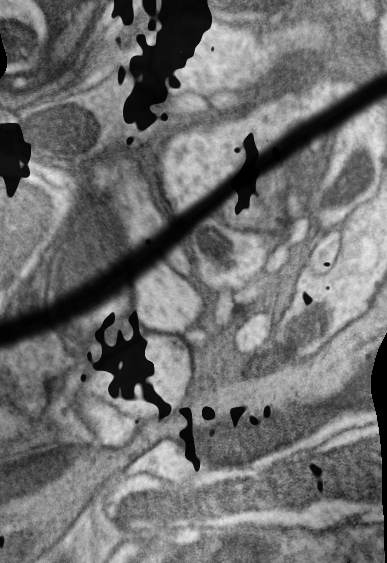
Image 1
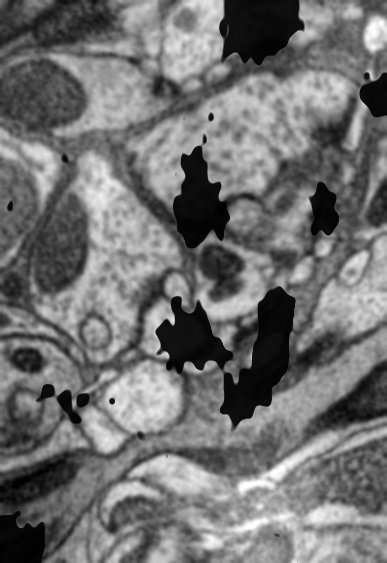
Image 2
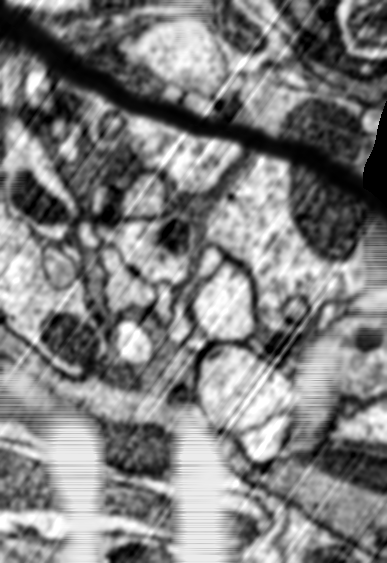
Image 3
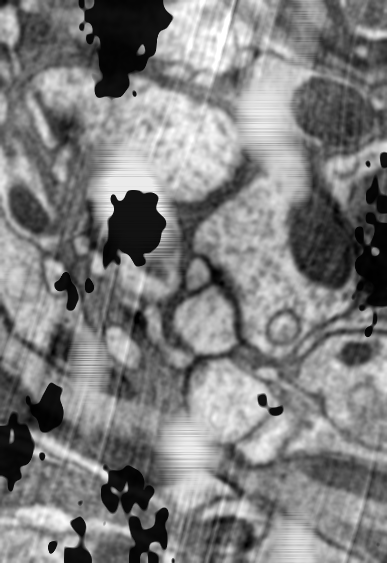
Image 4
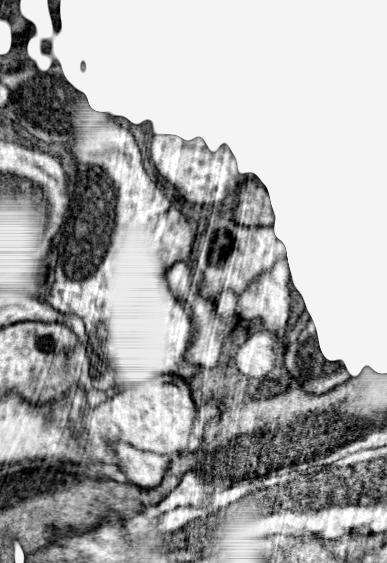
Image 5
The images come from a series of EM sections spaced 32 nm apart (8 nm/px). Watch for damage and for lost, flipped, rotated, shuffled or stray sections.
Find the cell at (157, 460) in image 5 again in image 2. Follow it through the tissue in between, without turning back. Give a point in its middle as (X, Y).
(104, 437)

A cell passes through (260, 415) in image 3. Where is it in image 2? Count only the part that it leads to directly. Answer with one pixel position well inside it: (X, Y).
(144, 399)

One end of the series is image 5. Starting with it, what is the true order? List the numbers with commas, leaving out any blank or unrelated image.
5, 3, 1, 4, 2

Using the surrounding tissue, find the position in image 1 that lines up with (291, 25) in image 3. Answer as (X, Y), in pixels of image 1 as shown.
(89, 33)

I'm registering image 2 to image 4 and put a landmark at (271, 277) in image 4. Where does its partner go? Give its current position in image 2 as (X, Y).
(106, 280)

